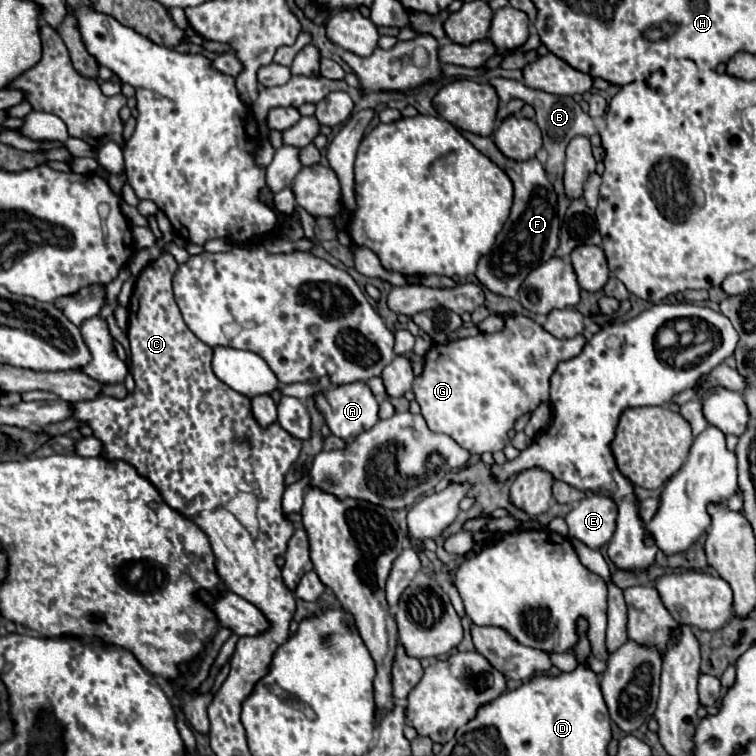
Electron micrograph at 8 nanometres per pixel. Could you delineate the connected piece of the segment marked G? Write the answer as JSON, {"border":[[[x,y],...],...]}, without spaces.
{"border":[[[506,314],[506,328],[496,334],[480,332],[474,338],[450,340],[446,344],[432,346],[424,356],[424,370],[420,376],[414,378],[414,394],[416,402],[422,408],[422,416],[428,422],[428,428],[434,432],[444,432],[458,440],[466,450],[472,454],[484,452],[498,452],[504,450],[508,444],[508,430],[514,428],[514,422],[526,414],[536,410],[542,402],[548,402],[548,386],[550,376],[558,362],[574,358],[586,344],[582,334],[570,340],[558,340],[550,336],[540,324],[530,320],[528,316],[520,314]]]}

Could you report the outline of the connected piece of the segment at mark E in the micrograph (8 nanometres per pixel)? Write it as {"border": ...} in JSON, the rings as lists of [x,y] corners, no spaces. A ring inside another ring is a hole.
{"border":[[[590,494],[580,500],[566,516],[568,536],[582,540],[590,548],[608,544],[614,536],[618,506],[612,498],[602,494]]]}

